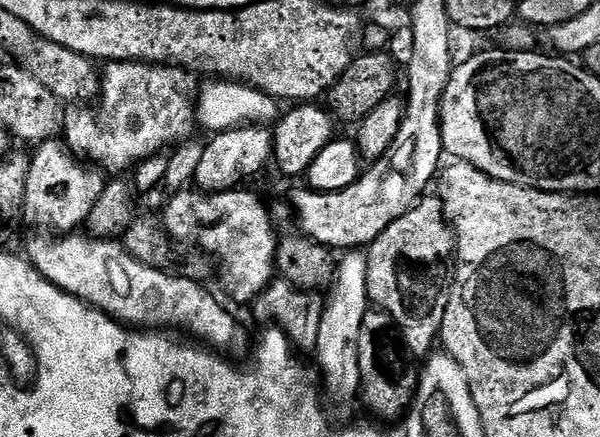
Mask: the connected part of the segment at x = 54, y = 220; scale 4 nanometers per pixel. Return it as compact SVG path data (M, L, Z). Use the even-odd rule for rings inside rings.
M50 140L42 142L36 147L37 154L31 157L31 168L27 172L27 192L25 193L25 205L23 218L33 226L42 226L45 232L69 232L74 228L81 228L89 221L91 208L95 208L95 200L103 196L103 188L107 181L106 175L98 167L86 165L82 159L72 153L64 141Z

